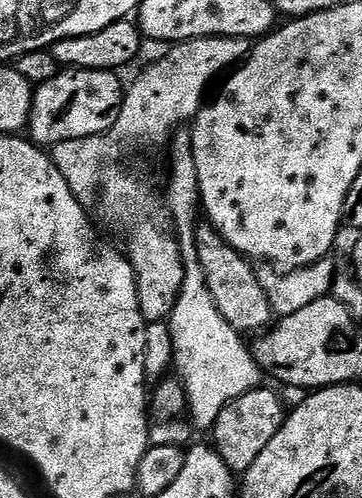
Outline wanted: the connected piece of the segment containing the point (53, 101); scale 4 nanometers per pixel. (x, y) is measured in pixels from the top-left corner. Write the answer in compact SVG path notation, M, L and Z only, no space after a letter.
M61 69L51 81L40 84L33 92L33 109L27 135L32 142L52 149L59 141L75 141L111 130L125 100L126 84L112 71Z

